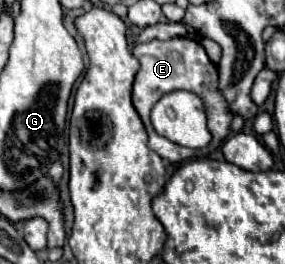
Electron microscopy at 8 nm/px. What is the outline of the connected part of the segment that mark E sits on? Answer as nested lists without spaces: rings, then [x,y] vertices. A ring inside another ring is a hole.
[[[173,37],[173,39],[167,39],[167,41],[153,39],[153,41],[147,41],[147,43],[137,43],[133,47],[133,55],[141,63],[141,69],[137,71],[135,83],[133,83],[133,105],[135,105],[135,111],[139,113],[145,129],[147,129],[149,147],[157,155],[161,155],[163,159],[167,159],[171,163],[181,163],[185,159],[199,159],[199,157],[205,157],[211,151],[215,151],[229,137],[233,113],[229,109],[227,99],[219,91],[219,71],[217,71],[217,65],[211,63],[211,59],[207,57],[207,53],[201,47],[201,43],[197,43],[193,39],[187,39],[187,37]],[[175,89],[193,91],[193,93],[197,93],[203,99],[203,103],[207,107],[207,129],[213,135],[213,139],[211,139],[211,143],[207,147],[203,147],[203,149],[187,149],[187,147],[171,143],[169,139],[163,139],[161,135],[155,133],[155,129],[153,129],[153,125],[149,121],[149,113],[151,113],[153,105],[165,93],[175,91]]]

